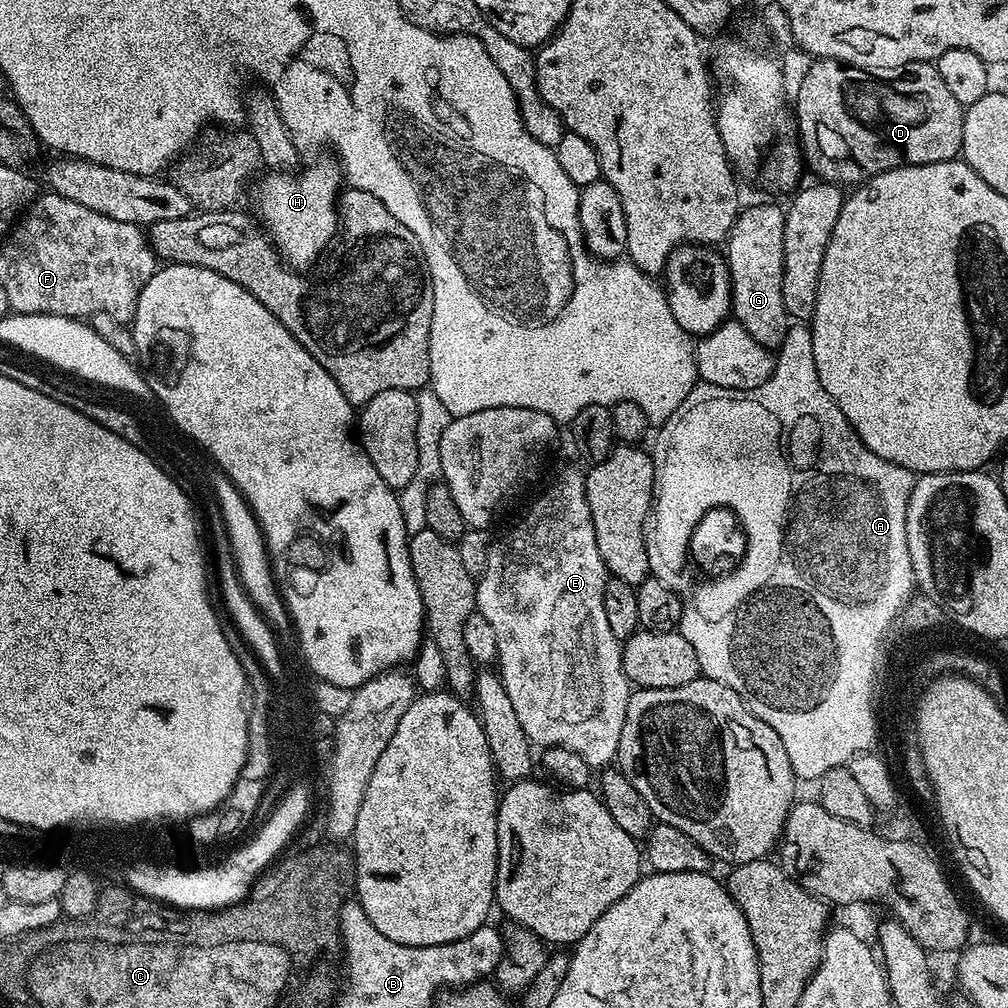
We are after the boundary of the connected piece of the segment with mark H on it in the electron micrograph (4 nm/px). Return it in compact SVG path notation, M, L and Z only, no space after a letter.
M332 158L316 160L309 168L302 168L295 174L286 170L269 171L256 192L256 212L264 223L263 231L275 244L280 259L289 268L308 270L321 259L320 251L337 239L342 173L339 163Z

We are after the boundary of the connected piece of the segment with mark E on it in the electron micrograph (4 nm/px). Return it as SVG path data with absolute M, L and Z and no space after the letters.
M566 469L529 506L528 513L501 540L493 542L488 565L478 576L476 606L494 630L498 675L531 743L544 748L565 747L580 755L592 770L603 770L616 760L630 681L624 673L622 641L614 638L606 619L604 591L609 575L602 554L598 554L584 477L583 471Z

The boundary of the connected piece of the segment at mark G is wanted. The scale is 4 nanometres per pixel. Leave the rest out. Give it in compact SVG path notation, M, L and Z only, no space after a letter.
M776 204L745 207L737 216L726 241L728 273L732 279L731 315L754 342L769 350L779 349L790 327L786 302L782 302L784 213L785 209Z

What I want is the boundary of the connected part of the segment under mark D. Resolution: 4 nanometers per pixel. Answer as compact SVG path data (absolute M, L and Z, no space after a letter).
M816 58L811 63L796 88L796 124L800 127L799 139L809 153L816 148L816 132L820 136L820 130L826 126L846 136L851 163L856 163L867 174L888 172L905 164L946 162L961 155L966 108L954 98L954 94L950 94L935 63L919 60L905 64L899 70L877 72L855 68L853 64L841 64L839 60Z

